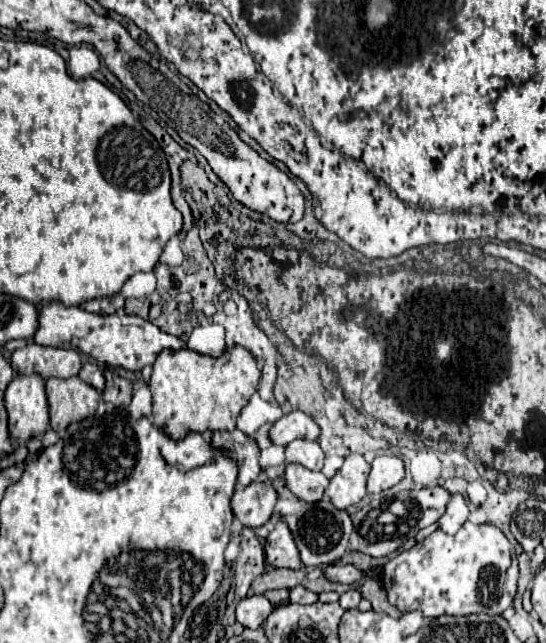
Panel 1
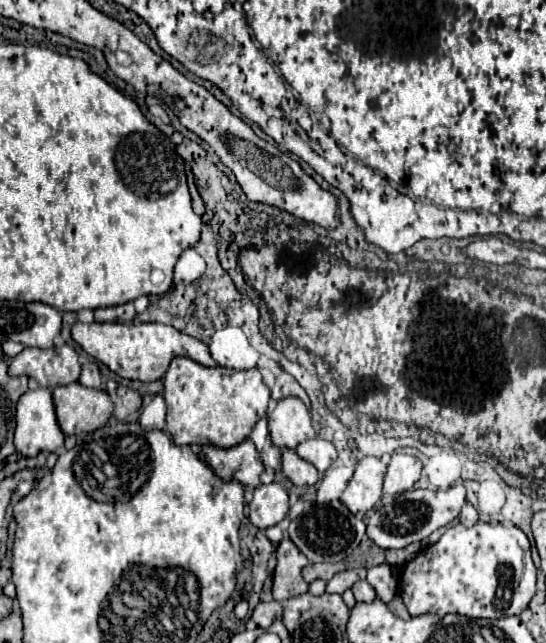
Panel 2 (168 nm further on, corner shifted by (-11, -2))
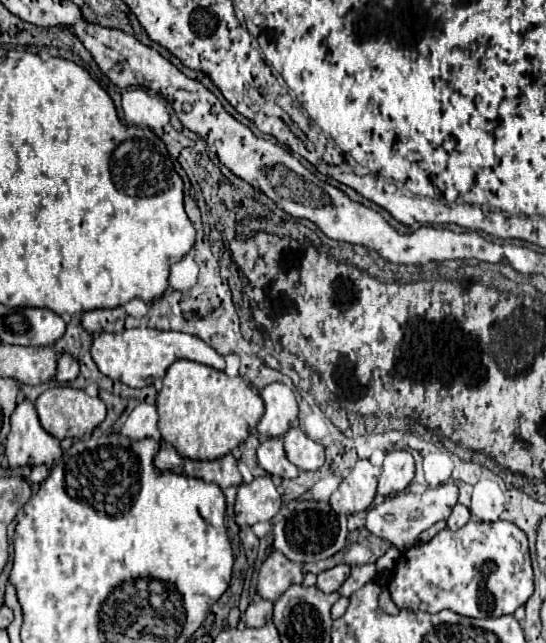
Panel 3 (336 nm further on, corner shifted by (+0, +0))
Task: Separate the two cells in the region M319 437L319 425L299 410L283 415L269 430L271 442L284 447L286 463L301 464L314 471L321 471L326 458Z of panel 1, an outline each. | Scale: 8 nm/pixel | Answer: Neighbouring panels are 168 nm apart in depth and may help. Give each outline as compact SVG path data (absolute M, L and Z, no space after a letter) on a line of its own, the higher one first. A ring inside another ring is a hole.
M292 410L289 414L283 415L269 430L271 442L283 447L293 440L315 440L319 437L319 425L311 416L299 410Z
M319 439L293 440L284 447L286 463L295 463L309 468L309 470L321 471L326 454L321 449Z

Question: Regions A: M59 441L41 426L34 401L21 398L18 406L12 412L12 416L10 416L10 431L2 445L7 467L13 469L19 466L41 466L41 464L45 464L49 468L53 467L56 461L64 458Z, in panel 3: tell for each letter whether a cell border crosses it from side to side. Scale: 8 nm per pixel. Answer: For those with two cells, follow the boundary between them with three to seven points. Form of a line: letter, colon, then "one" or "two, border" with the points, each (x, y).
A: one

